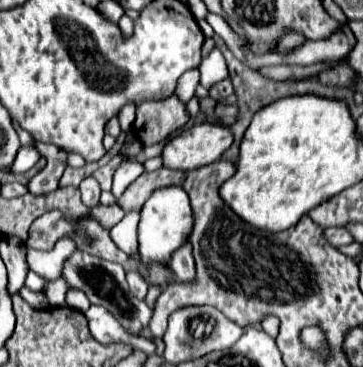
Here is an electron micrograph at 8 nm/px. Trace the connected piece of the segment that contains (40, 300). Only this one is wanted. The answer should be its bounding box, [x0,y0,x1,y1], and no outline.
[21,287,49,309]

